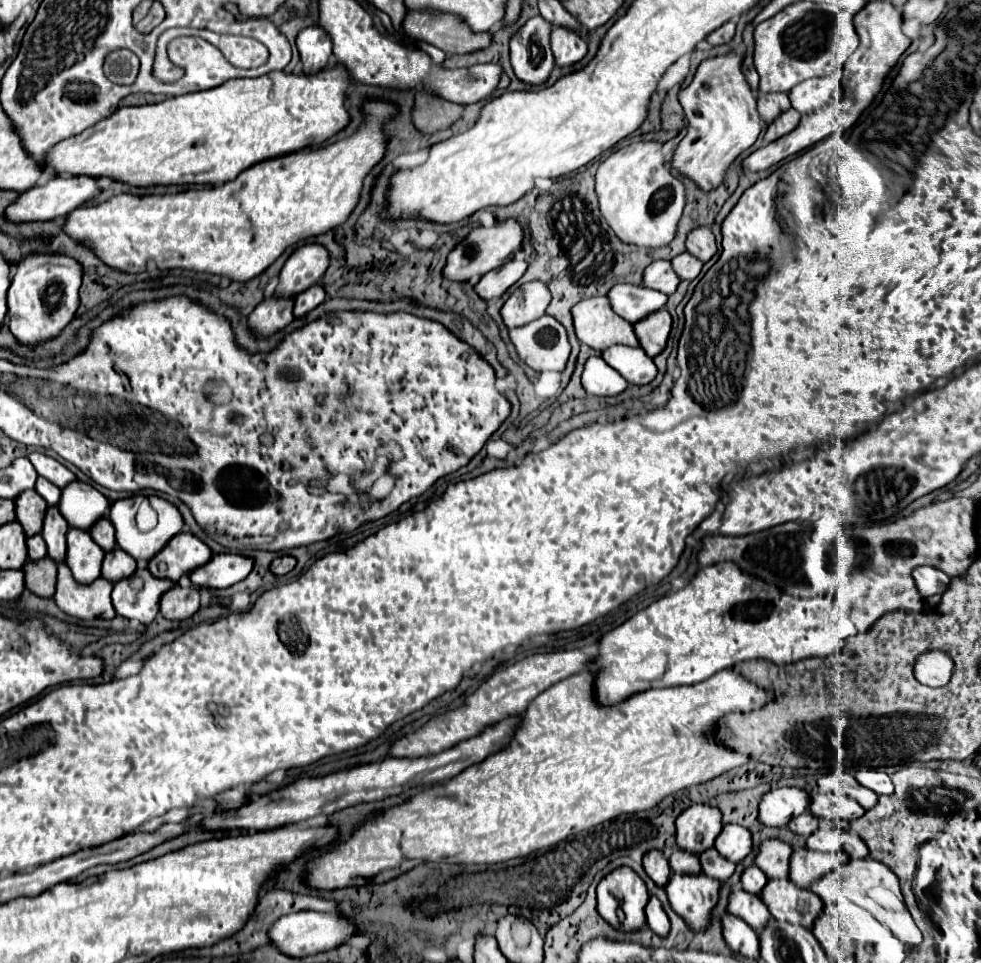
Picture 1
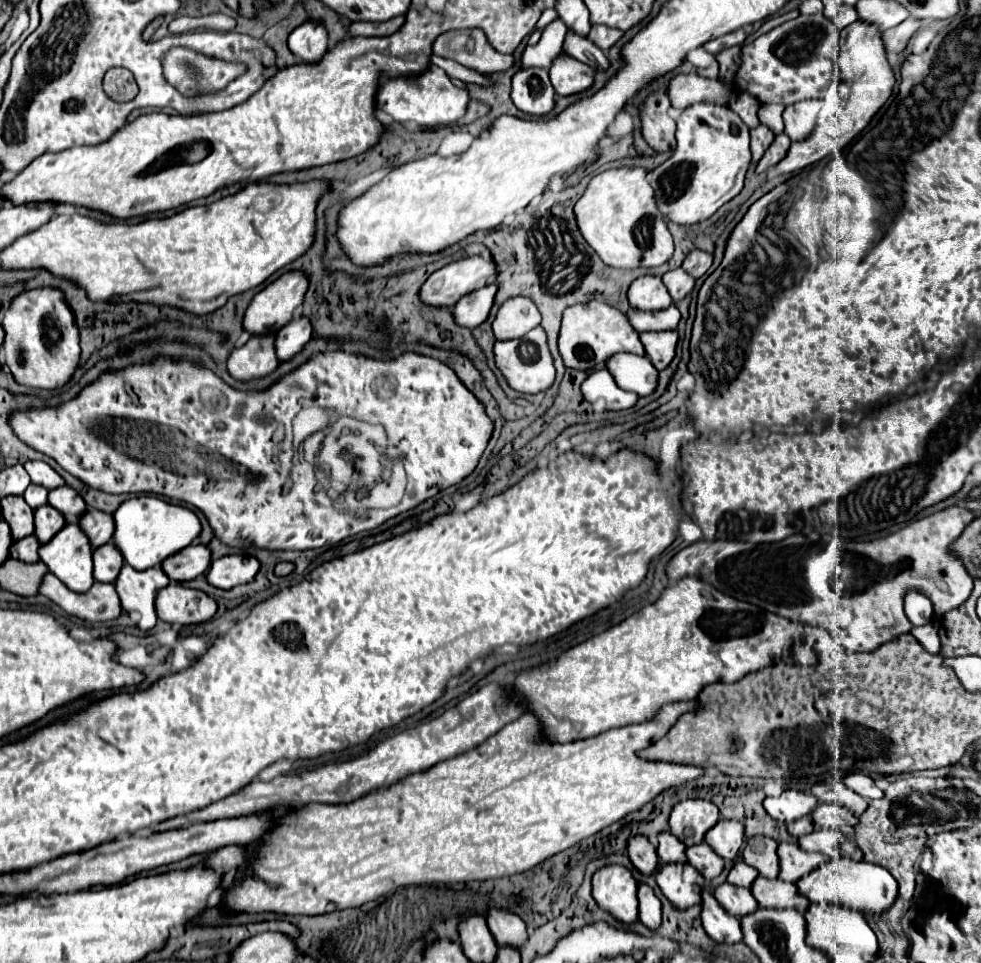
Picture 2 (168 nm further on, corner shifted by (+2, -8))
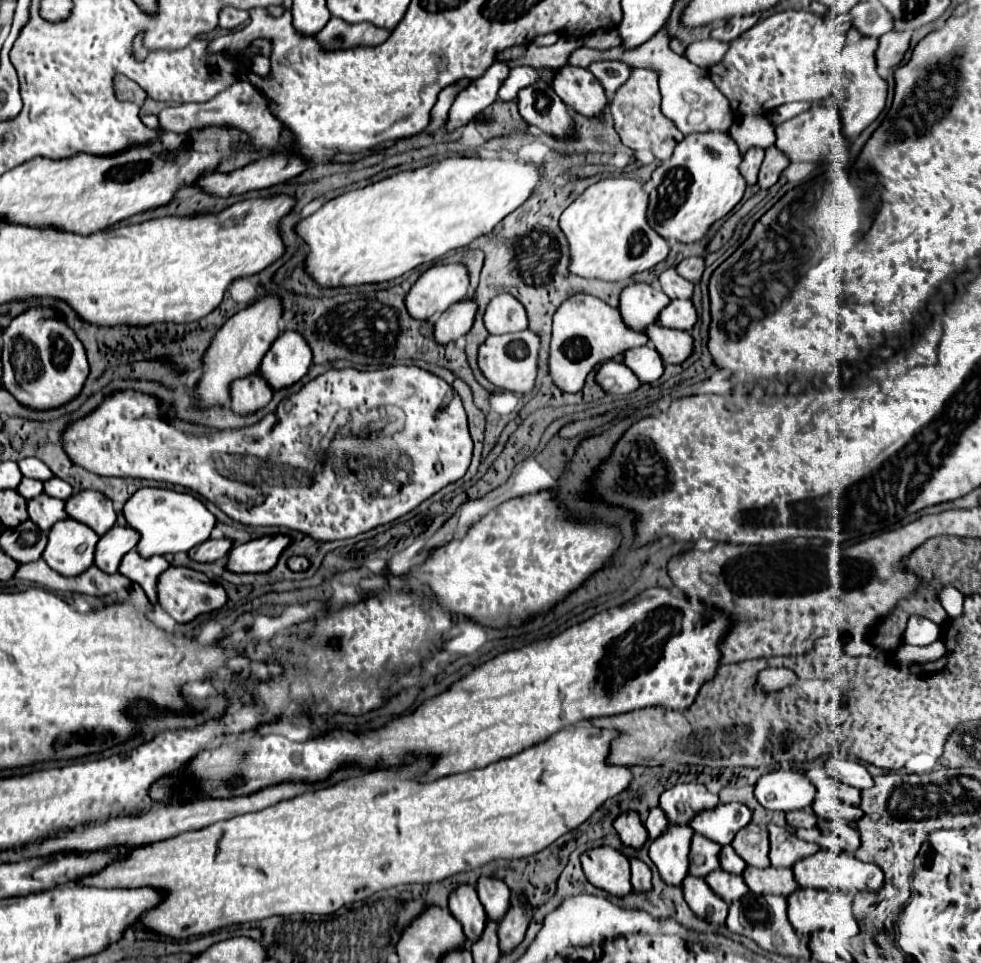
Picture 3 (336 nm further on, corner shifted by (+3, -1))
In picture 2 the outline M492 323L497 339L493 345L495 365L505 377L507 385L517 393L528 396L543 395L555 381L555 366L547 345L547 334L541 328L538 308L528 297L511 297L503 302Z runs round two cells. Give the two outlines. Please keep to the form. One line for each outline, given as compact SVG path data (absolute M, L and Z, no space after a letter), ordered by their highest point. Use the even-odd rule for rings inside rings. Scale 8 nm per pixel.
M511 297L503 302L492 323L492 332L498 341L519 339L531 329L540 326L538 308L528 297Z
M541 326L535 327L519 339L496 340L493 345L495 365L505 377L507 385L517 393L528 396L543 395L555 381L555 366L547 345L547 334Z

